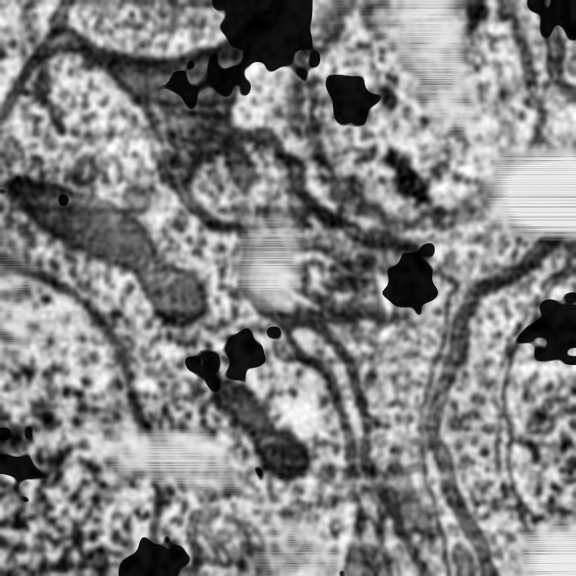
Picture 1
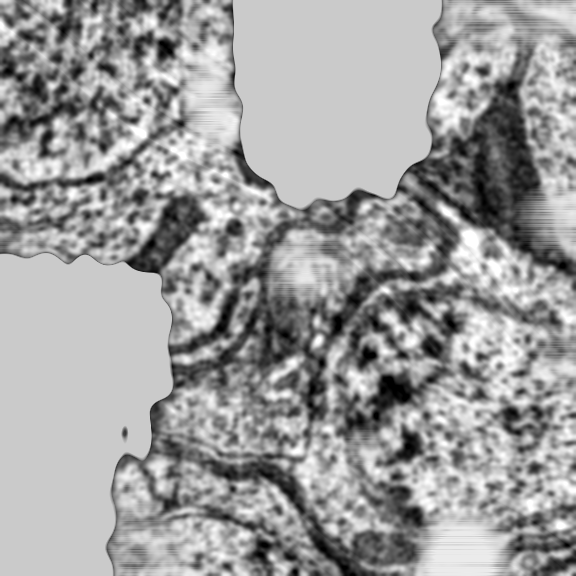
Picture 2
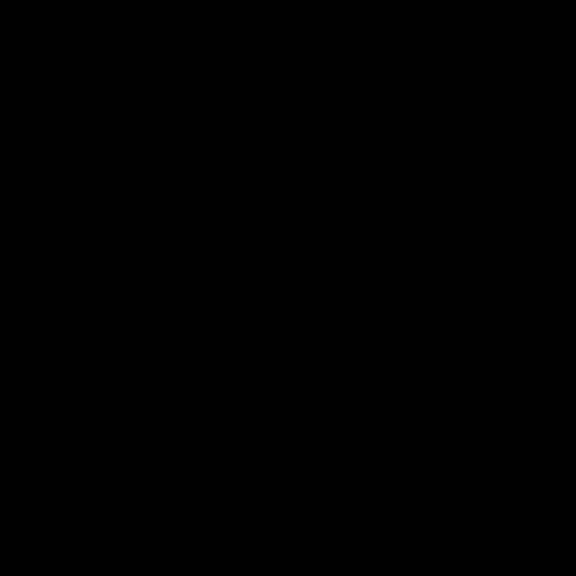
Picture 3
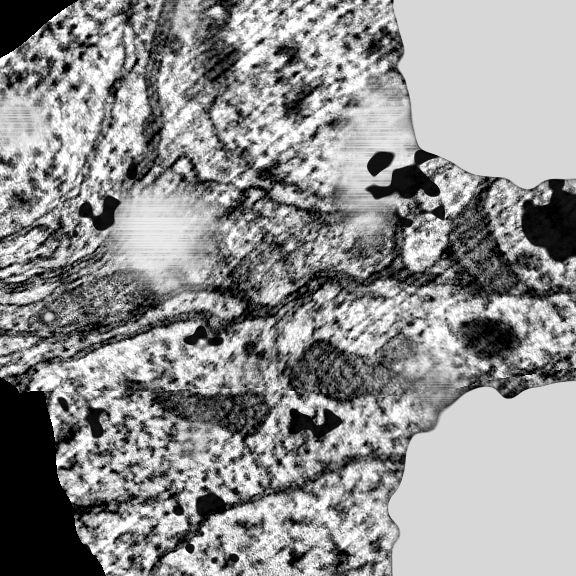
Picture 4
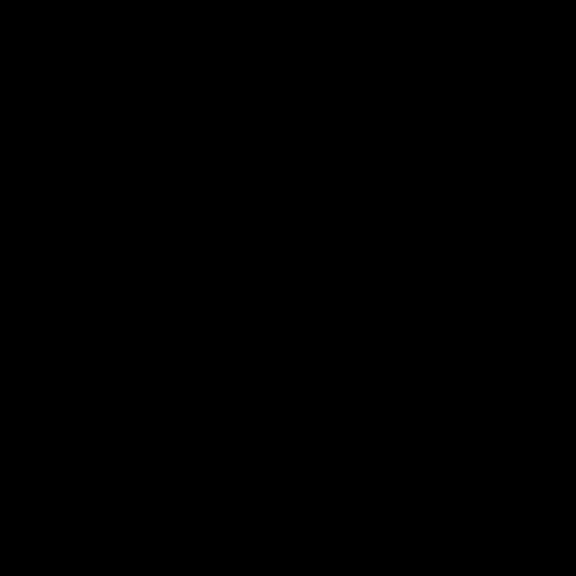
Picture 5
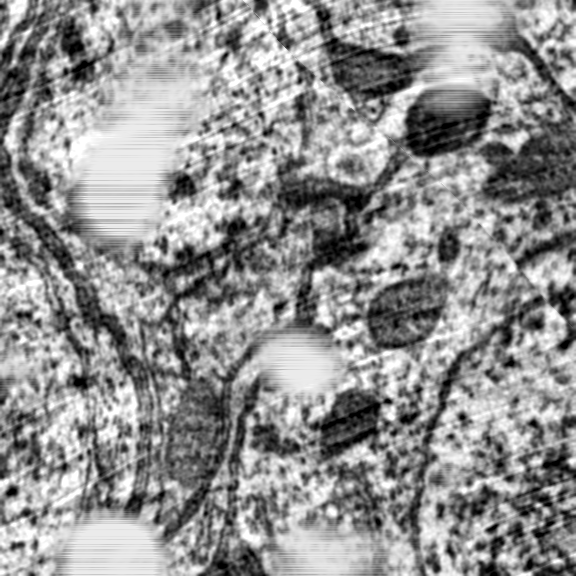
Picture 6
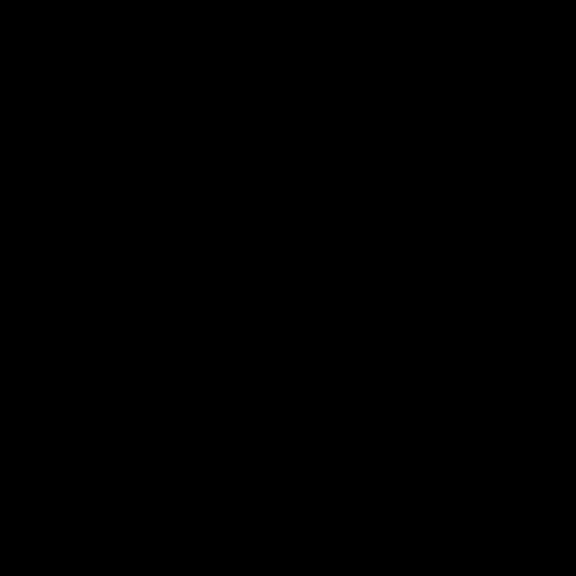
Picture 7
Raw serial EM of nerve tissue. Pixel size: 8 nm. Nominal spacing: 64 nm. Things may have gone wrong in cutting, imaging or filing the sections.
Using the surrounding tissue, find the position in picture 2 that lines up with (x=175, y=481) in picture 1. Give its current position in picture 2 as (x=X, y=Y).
(x=98, y=192)

